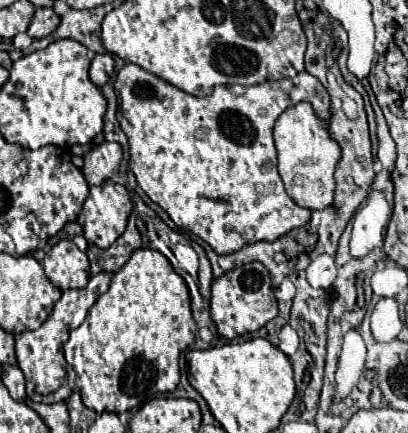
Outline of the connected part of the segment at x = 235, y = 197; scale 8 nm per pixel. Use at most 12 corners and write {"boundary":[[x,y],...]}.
{"boundary":[[309,72],[197,98],[115,78],[139,186],[217,254],[311,218],[273,124]]}

